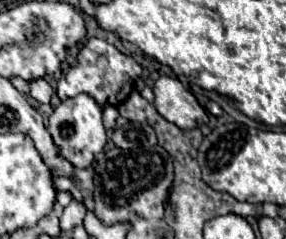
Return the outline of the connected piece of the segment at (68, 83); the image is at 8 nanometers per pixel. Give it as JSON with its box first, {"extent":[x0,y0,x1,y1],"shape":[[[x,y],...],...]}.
{"extent":[57,39,141,107],"shape":[[[87,39],[87,43],[83,45],[83,49],[79,51],[77,57],[77,65],[71,67],[57,83],[57,95],[61,101],[77,97],[79,93],[87,93],[89,97],[93,97],[97,101],[99,107],[107,107],[107,105],[119,105],[123,103],[135,85],[135,79],[141,77],[141,65],[133,59],[123,55],[121,51],[117,51],[113,45],[109,45],[103,39]]]}

